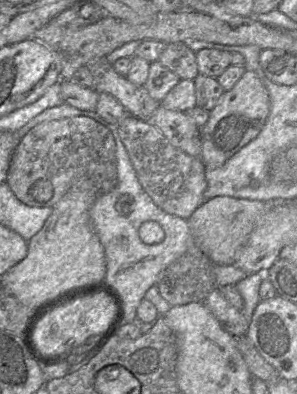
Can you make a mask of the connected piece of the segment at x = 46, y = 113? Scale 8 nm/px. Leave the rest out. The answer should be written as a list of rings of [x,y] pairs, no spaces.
[[[62,103],[59,106],[55,106],[55,107],[44,110],[43,112],[38,114],[36,117],[31,119],[25,126],[23,126],[16,133],[18,133],[18,136],[22,138],[23,136],[25,136],[25,134],[29,130],[31,130],[32,128],[34,128],[40,123],[53,121],[53,120],[60,120],[60,119],[69,118],[69,117],[80,117],[80,116],[92,118],[98,123],[104,125],[116,137],[117,141],[121,141],[118,130],[117,130],[117,125],[113,125],[105,121],[102,117],[100,117],[94,111],[79,110],[66,103]]]

